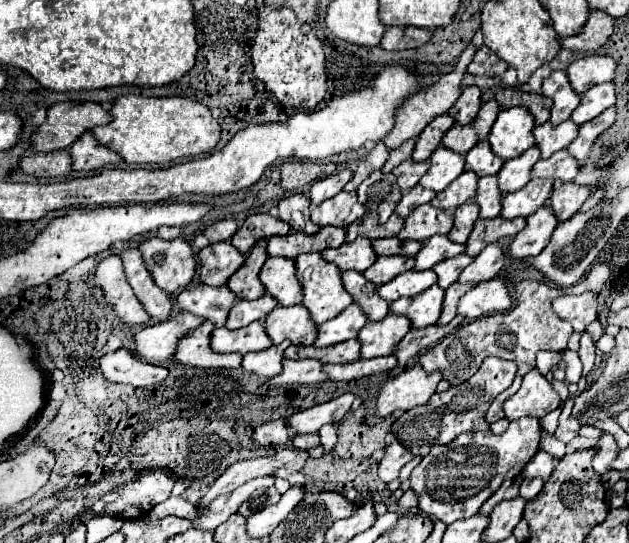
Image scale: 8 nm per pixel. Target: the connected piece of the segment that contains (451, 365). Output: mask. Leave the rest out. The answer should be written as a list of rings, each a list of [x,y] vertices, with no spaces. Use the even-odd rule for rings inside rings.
[[[523,280],[523,282],[515,284],[515,304],[507,312],[483,316],[471,324],[457,328],[455,332],[445,336],[439,344],[435,344],[431,350],[421,354],[419,364],[427,372],[441,370],[443,378],[449,380],[451,384],[461,384],[473,376],[473,372],[481,366],[483,358],[487,358],[487,356],[499,356],[505,360],[513,360],[517,364],[515,380],[509,386],[509,390],[505,390],[497,396],[497,400],[489,406],[489,412],[487,412],[487,422],[489,424],[497,422],[497,420],[505,418],[503,402],[511,394],[515,394],[515,390],[521,386],[521,378],[531,368],[535,368],[535,354],[539,350],[563,352],[567,348],[567,340],[573,334],[573,328],[571,328],[571,324],[567,324],[565,320],[559,320],[559,316],[555,316],[555,312],[551,310],[551,302],[561,294],[583,294],[587,290],[597,290],[597,288],[593,288],[593,284],[589,280],[583,280],[571,288],[557,288],[557,286],[549,286],[549,284],[541,284],[541,282]]]

